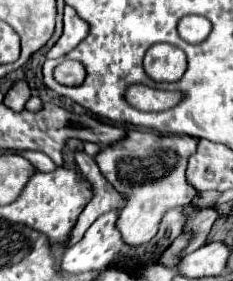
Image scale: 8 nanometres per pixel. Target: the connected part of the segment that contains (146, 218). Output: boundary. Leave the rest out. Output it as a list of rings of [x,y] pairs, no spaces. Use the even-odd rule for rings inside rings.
[[[129,130],[125,140],[107,146],[107,150],[101,150],[95,156],[101,174],[113,184],[113,188],[129,196],[117,218],[117,230],[125,244],[147,244],[157,234],[159,220],[169,208],[191,202],[197,196],[197,192],[193,192],[193,188],[185,182],[187,164],[175,164],[177,160],[187,160],[187,156],[195,152],[195,146],[197,138],[191,136],[161,136],[155,132]]]

